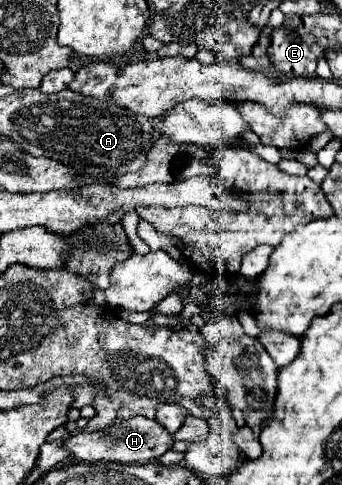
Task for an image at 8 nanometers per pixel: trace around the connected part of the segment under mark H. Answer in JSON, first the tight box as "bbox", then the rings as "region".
{"bbox":[65,416,173,464],"region":[[[135,416],[131,420],[123,420],[121,424],[113,424],[105,430],[97,432],[79,432],[65,444],[73,458],[77,462],[121,462],[121,464],[133,464],[133,462],[153,462],[173,446],[171,434],[157,424],[155,420]]]}

